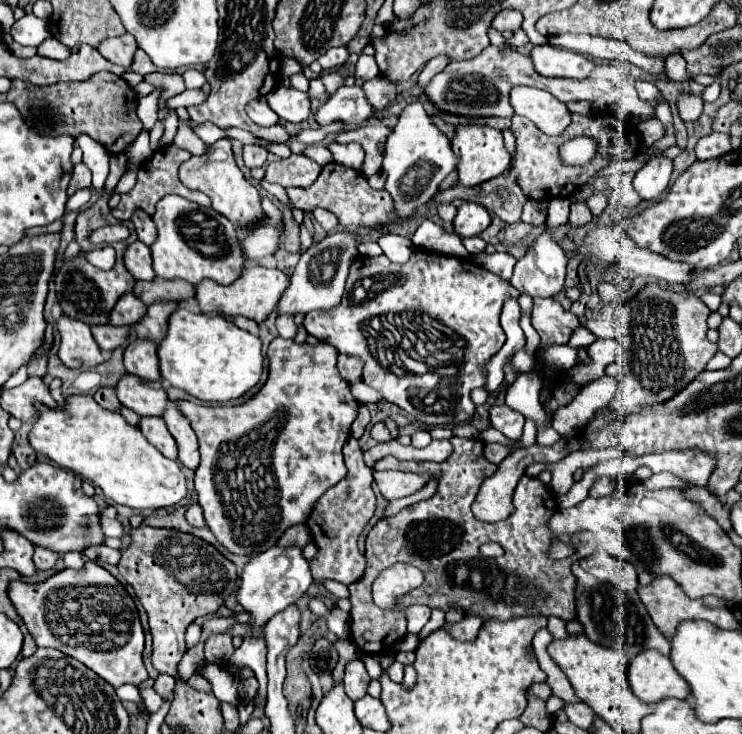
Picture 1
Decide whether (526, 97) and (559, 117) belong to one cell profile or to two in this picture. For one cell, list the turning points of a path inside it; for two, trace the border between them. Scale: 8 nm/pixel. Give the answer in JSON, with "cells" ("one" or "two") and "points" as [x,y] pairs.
{"cells":"one","points":[[543,112]]}

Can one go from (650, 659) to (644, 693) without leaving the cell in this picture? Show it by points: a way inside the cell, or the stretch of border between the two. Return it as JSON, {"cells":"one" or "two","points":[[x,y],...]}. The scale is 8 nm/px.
{"cells":"one","points":[[645,694]]}

